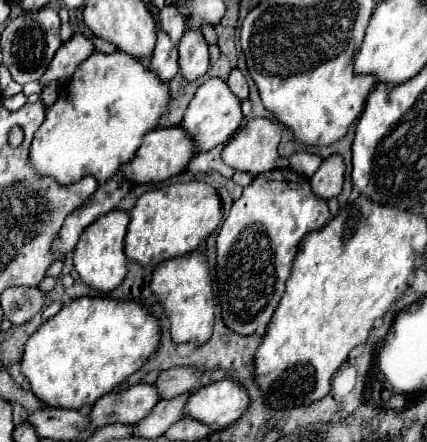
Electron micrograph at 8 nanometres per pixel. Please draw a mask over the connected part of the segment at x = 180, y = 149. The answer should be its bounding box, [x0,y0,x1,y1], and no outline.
[119,127,195,185]

